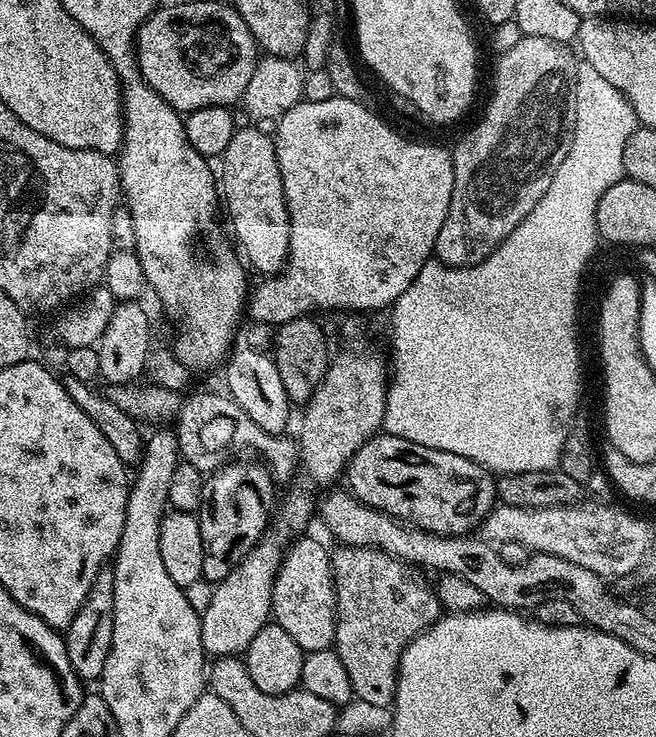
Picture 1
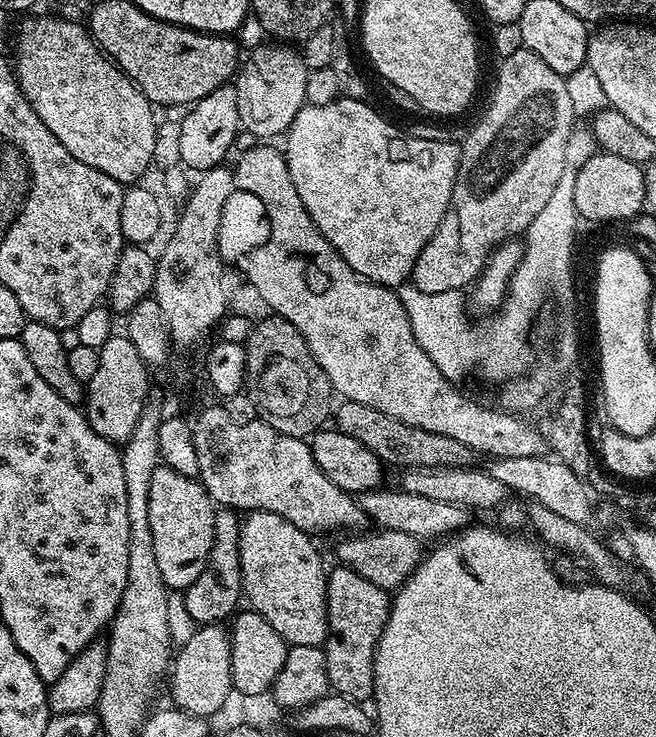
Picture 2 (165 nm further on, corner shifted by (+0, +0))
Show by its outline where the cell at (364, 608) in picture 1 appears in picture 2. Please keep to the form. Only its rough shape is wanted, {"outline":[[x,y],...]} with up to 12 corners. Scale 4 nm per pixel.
{"outline":[[343,566],[327,573],[328,687],[373,699],[390,596]]}

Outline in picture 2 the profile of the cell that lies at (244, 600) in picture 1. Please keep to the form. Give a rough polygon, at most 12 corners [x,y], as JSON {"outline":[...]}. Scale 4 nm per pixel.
{"outline":[[197,627],[170,664],[171,703],[211,718],[229,703],[232,637]]}

